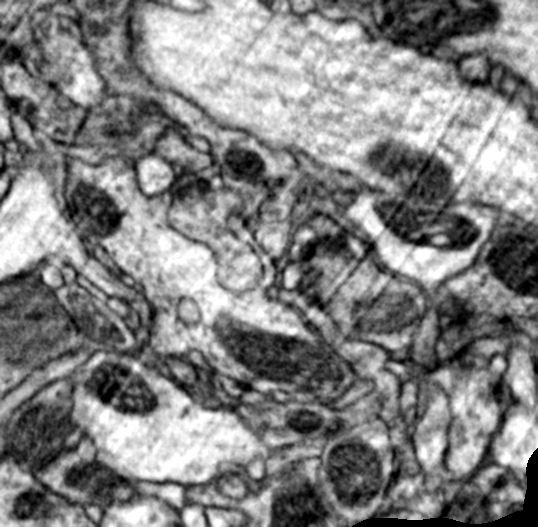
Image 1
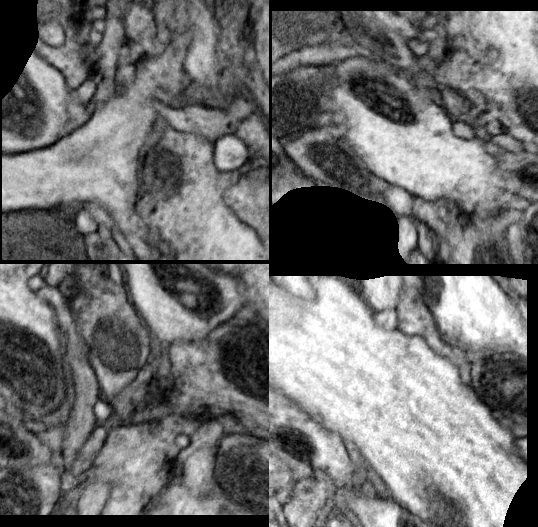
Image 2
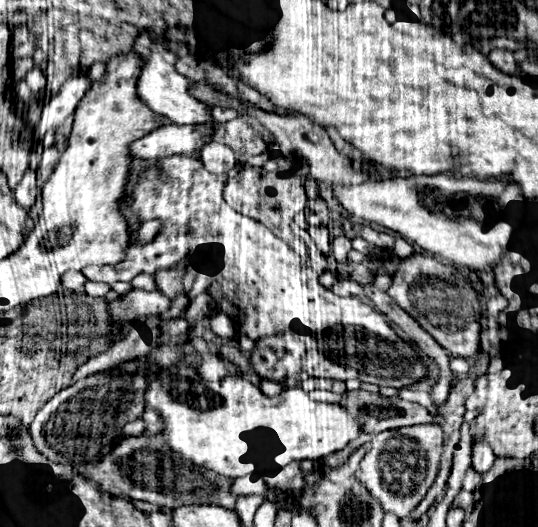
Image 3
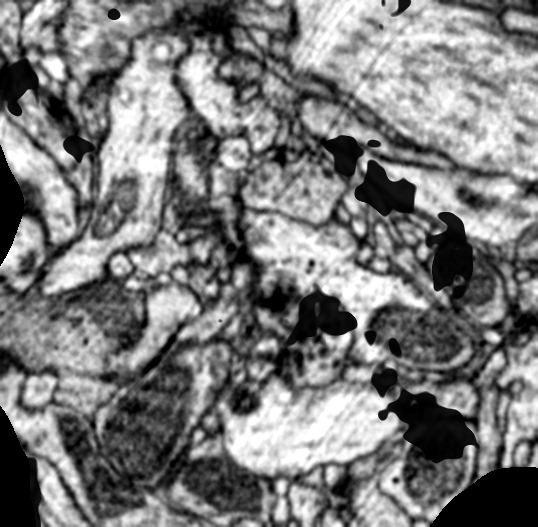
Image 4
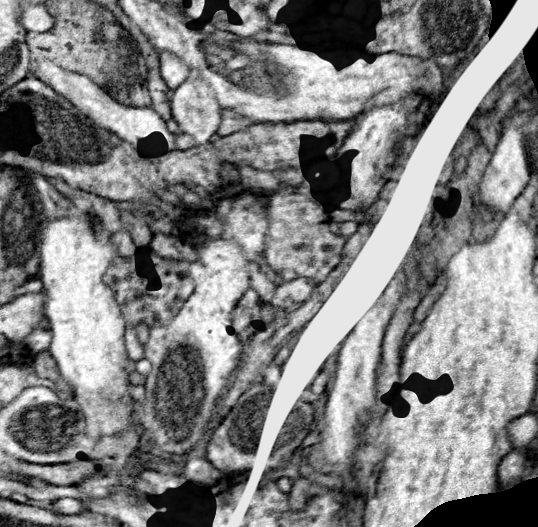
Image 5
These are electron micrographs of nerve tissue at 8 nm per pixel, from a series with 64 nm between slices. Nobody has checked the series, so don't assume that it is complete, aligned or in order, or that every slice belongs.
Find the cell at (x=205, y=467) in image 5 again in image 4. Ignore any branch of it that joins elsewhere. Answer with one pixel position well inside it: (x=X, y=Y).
(x=494, y=336)

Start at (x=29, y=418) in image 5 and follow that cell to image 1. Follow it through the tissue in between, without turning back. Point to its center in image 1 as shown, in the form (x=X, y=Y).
(x=357, y=468)

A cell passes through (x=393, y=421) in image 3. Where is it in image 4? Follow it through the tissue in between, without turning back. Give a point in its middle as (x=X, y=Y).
(x=450, y=400)

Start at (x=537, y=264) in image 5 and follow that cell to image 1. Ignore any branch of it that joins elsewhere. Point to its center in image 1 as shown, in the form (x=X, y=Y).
(x=282, y=4)

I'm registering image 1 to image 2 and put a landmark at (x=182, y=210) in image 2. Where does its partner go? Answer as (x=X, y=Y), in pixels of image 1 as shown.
(x=129, y=242)

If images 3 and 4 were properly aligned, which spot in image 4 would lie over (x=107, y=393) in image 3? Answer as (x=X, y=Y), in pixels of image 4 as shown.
(x=162, y=401)

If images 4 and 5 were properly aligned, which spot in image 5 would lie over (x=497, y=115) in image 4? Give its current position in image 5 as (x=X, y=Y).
(x=437, y=428)

